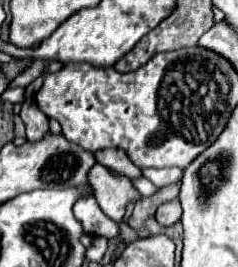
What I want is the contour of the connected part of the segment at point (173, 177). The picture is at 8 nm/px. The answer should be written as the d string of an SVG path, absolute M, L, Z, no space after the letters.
M171 167L171 169L143 169L143 175L155 183L157 187L167 187L167 185L175 185L181 181L183 177L183 169L181 167Z

